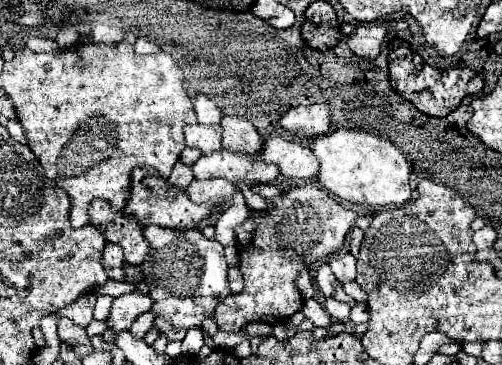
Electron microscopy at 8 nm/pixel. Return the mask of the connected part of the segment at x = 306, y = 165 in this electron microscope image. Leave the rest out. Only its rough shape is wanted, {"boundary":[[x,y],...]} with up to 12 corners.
{"boundary":[[270,135],[262,161],[288,179],[314,179],[316,155],[302,143]]}

